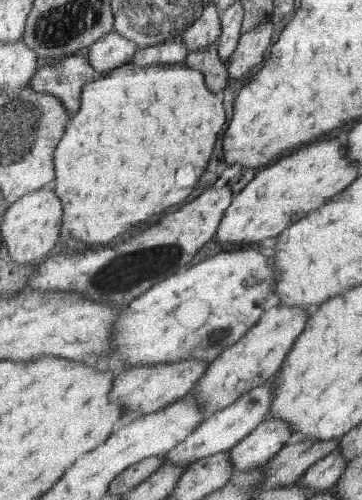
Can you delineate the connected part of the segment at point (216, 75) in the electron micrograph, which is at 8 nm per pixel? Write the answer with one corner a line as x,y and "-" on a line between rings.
212,43
205,51
192,51
184,61
185,66
201,70
211,91
221,94
231,78
229,62
221,57
219,43

